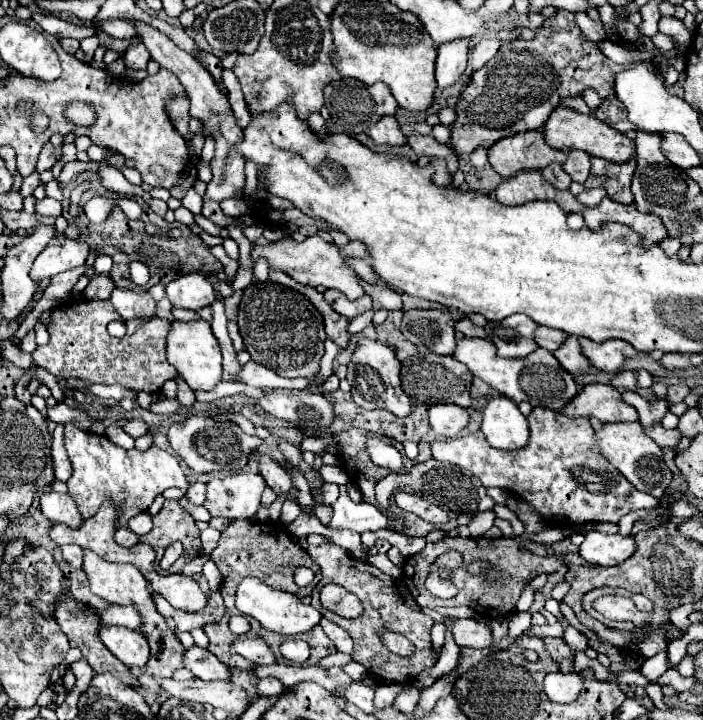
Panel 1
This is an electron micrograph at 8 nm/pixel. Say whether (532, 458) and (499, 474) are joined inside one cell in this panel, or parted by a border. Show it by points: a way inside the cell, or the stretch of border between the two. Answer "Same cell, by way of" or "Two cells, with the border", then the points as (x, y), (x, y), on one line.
Same cell, by way of (515, 464)

